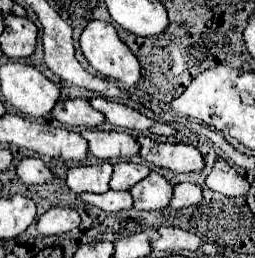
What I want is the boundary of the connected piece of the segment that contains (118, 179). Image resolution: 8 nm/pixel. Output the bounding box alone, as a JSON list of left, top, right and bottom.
[110,162,150,190]

